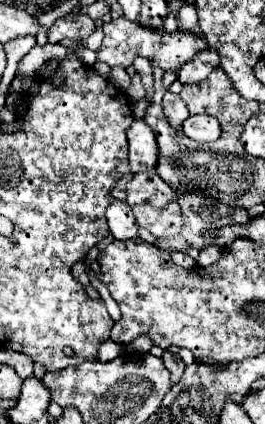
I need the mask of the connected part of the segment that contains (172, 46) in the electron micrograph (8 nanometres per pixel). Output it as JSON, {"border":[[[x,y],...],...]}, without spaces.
{"border":[[[125,16],[119,20],[111,20],[109,24],[103,24],[103,44],[97,50],[97,60],[105,62],[109,66],[121,66],[127,68],[133,64],[135,56],[145,56],[145,58],[153,58],[157,62],[157,66],[161,66],[163,70],[175,70],[179,72],[181,64],[191,60],[195,56],[197,50],[207,48],[207,42],[203,36],[195,36],[191,32],[177,32],[177,34],[167,34],[167,32],[153,32],[151,28],[143,28],[137,22],[127,20]]]}

